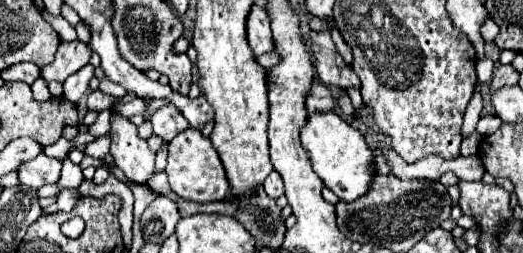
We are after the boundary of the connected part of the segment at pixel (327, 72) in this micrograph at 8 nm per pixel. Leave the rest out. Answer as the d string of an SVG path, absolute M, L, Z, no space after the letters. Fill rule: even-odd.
M311 30L311 38L313 38L311 52L315 58L317 76L325 86L337 86L337 88L361 86L353 68L337 52L329 32L313 32Z

